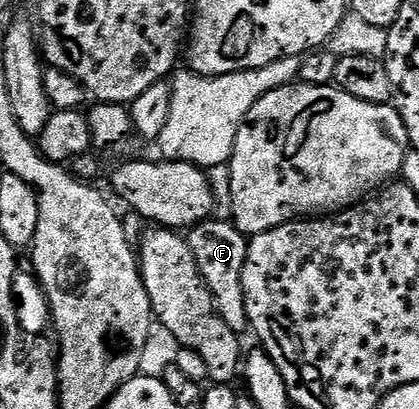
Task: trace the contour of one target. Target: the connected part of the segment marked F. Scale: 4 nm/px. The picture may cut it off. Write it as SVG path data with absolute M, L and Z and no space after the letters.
M208 218L186 233L187 245L193 250L193 258L199 267L203 284L215 300L215 308L221 314L225 326L243 334L248 331L249 321L245 310L243 293L243 271L247 261L248 237L235 227L234 223Z

